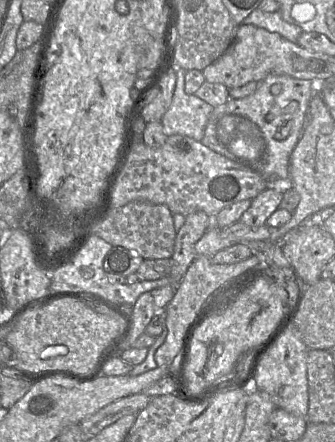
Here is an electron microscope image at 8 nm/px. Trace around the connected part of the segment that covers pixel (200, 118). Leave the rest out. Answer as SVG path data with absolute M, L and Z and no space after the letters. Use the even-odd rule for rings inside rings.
M181 67L174 69L177 81L173 100L161 120L164 133L167 136L185 135L201 141L214 107L195 94L187 94L185 92L186 70Z

